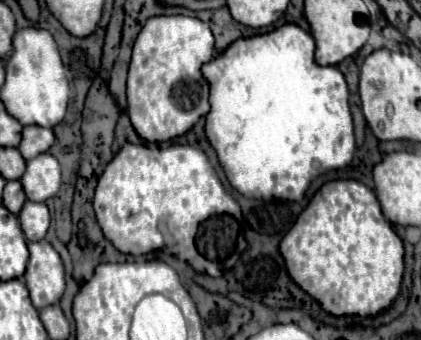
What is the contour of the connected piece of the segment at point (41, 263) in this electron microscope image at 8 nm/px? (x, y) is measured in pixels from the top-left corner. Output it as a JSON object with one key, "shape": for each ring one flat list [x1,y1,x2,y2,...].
{"shape":[[48,241,28,243,30,261,24,273,32,305,44,309,60,301,64,293,64,265,56,249]]}

